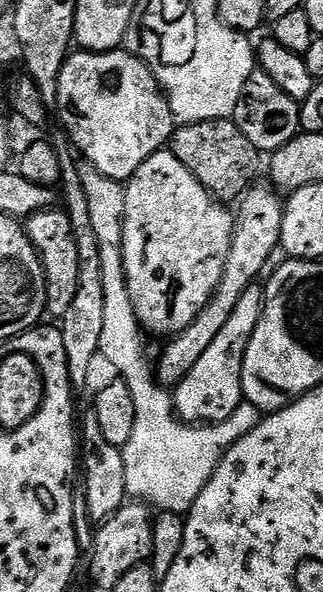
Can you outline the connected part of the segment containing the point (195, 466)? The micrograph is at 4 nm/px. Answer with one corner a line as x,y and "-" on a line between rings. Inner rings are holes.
98,177
96,181
97,186
90,185
87,191
91,223
95,228
103,270
104,323
99,339
99,354
102,359
105,357
117,369
116,377
125,382
127,388
131,388
131,396
135,396
135,428
131,432
131,440
127,440
121,452
123,464
127,468
125,492
130,499
140,500
158,511
185,516
195,504
199,492
203,492
203,488
211,480
215,468
223,460
226,452
240,438
247,436
247,432
256,428
263,414
255,408
255,404
244,401
239,408
235,408
235,412
231,412
231,416
227,416
222,422
190,424
179,417
175,409
174,395
158,382
151,362
149,366
149,358
145,355
145,342
141,339
143,337
141,322
135,316
135,304
131,304
131,292
127,288
127,276
123,264
125,186
113,181
112,178

